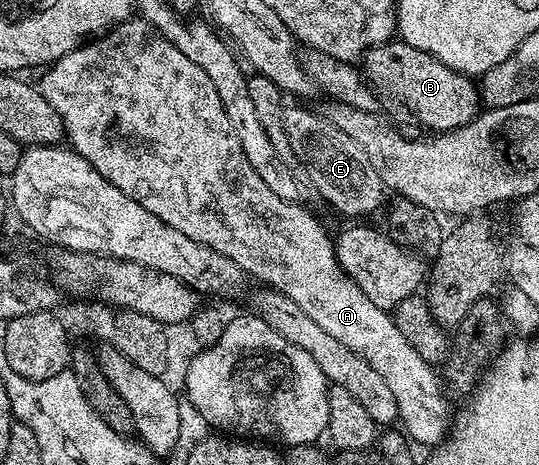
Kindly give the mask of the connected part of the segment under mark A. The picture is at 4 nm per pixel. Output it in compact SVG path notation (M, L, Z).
M128 20L116 26L106 36L96 37L94 40L78 46L76 50L69 52L63 58L50 63L46 67L45 73L47 75L40 81L38 80L37 87L48 104L56 109L58 116L63 121L63 132L70 149L75 150L85 160L89 160L89 164L105 180L109 180L109 184L113 184L125 196L129 196L137 204L141 204L141 208L145 208L145 212L153 212L153 216L157 216L165 224L169 224L169 228L177 228L177 232L185 232L185 236L189 236L189 240L197 240L197 244L205 244L209 248L213 248L213 252L221 252L221 256L229 256L229 260L233 260L233 264L241 267L244 274L250 276L254 281L256 278L257 281L263 282L259 284L264 287L289 296L289 300L293 300L293 304L297 304L297 308L301 308L301 312L305 312L305 316L313 319L323 331L329 332L329 336L341 340L341 344L345 344L345 348L349 348L349 352L357 352L357 356L361 356L361 360L365 360L365 364L369 364L369 368L374 368L381 375L381 380L385 380L389 392L393 392L393 400L397 400L398 421L403 422L402 429L412 443L420 442L421 445L427 446L426 448L434 448L447 437L453 425L453 410L447 407L447 398L443 395L444 383L441 381L436 367L421 360L420 354L413 349L413 344L409 344L409 340L405 340L405 336L401 336L401 328L397 328L394 317L388 311L377 308L377 304L373 304L373 300L369 300L369 296L365 296L365 292L361 292L361 288L357 288L357 284L352 278L348 278L343 273L343 269L335 259L332 235L327 235L326 228L305 207L299 206L300 204L295 202L281 200L281 196L275 195L267 187L265 180L261 180L261 176L257 176L257 172L253 172L253 164L249 164L249 160L245 160L245 152L241 152L241 140L237 140L237 135L233 132L233 124L229 124L229 116L225 113L225 104L221 104L221 96L217 96L217 88L213 88L213 80L209 80L209 76L205 76L205 72L201 72L201 68L197 68L197 64L193 64L193 60L189 60L189 56L185 56L185 52L181 52L181 48L174 46L170 40L163 37L152 26L148 26L146 22Z

